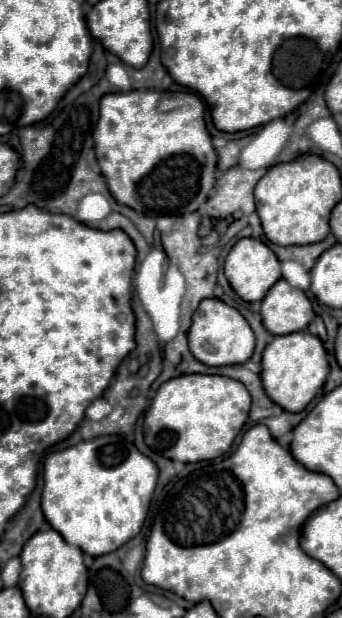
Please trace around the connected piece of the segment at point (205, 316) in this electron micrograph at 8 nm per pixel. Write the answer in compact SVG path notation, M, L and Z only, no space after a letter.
M203 299L203 303L193 315L193 323L187 337L193 357L209 367L241 365L253 355L255 349L255 335L245 317L237 309L225 305L219 299Z

